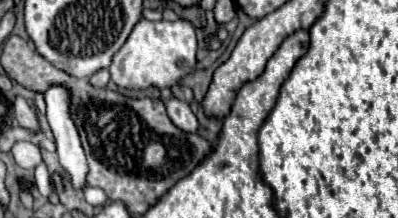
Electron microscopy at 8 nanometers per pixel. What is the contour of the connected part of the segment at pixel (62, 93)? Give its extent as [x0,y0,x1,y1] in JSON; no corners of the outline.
[44,86,88,190]

